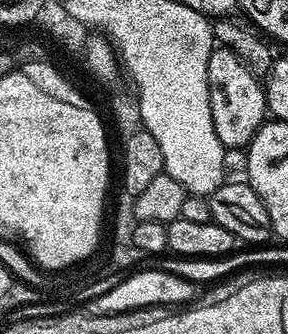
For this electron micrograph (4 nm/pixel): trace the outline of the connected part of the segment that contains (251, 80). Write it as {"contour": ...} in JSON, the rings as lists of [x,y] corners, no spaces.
{"contour":[[[216,47],[208,60],[206,79],[210,91],[210,115],[214,119],[214,131],[218,131],[218,139],[224,144],[225,150],[243,150],[268,117],[261,78],[237,53],[225,47]]]}

